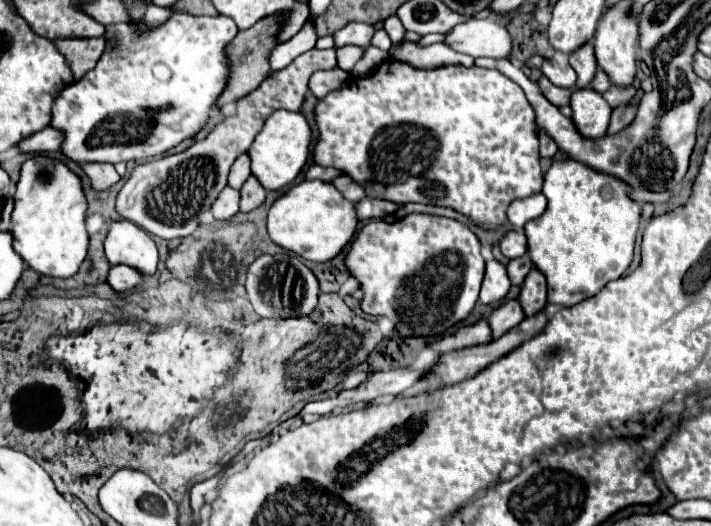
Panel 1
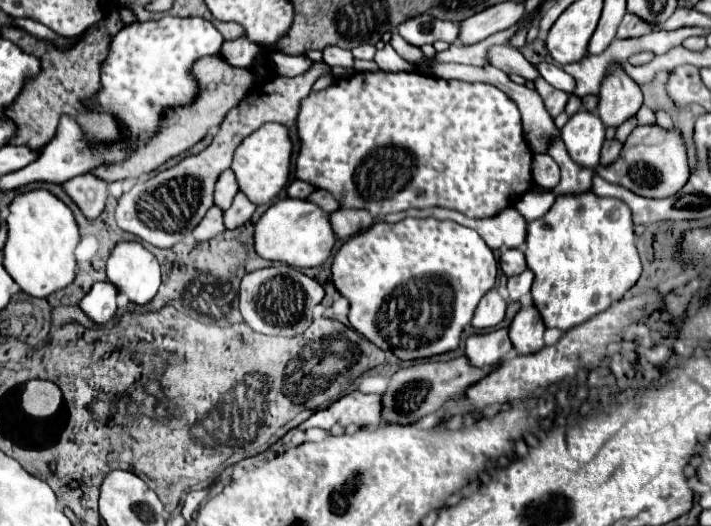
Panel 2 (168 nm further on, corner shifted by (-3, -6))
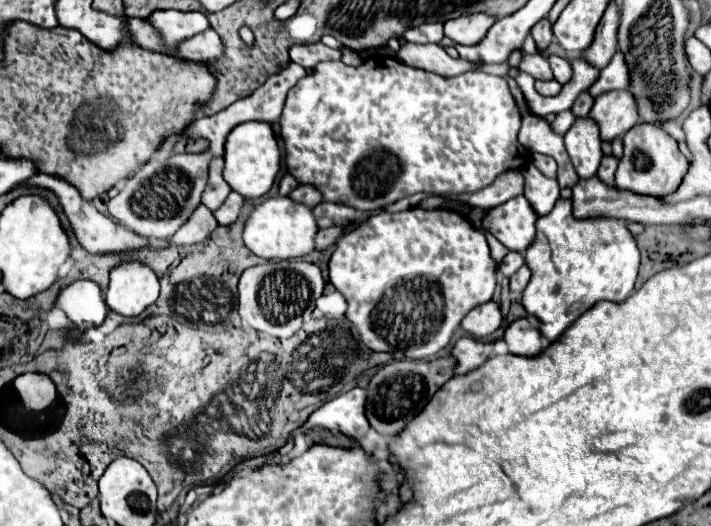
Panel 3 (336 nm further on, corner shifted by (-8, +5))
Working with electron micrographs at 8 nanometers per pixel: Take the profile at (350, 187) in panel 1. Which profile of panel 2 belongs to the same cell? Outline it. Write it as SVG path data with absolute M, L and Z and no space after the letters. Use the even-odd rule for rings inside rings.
M315 191L315 193L311 193L309 197L307 197L309 201L313 201L315 205L319 205L323 211L329 211L329 213L333 213L333 211L337 211L337 209L341 209L343 205L339 203L339 199L335 199L335 195L331 195L329 191Z

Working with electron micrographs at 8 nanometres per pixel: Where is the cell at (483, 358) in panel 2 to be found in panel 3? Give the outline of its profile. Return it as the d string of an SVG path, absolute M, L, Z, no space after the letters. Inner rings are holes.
M464 336L454 344L450 354L456 358L456 374L466 374L482 366L494 354L494 344Z

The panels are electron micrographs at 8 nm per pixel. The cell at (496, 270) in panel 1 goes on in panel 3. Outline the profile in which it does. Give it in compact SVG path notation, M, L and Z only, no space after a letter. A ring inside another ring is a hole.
M492 300L486 302L486 304L480 304L476 306L474 310L470 310L466 314L466 318L462 320L462 328L468 336L480 340L488 334L492 334L494 330L498 330L502 322L502 316L500 316L500 306L494 304Z

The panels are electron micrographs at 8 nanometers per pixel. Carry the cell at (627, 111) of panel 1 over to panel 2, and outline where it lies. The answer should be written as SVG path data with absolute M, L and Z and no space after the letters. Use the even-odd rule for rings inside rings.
M613 137L611 141L605 141L605 143L603 143L603 149L601 149L601 165L613 163L613 161L619 157L621 147L623 147L623 143L617 141L615 137Z

